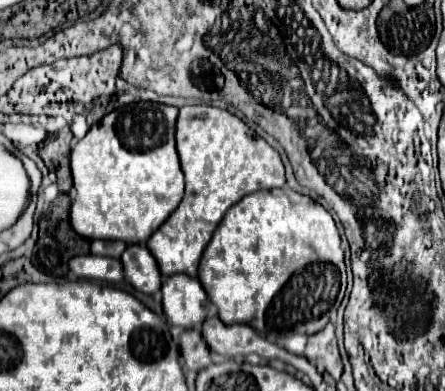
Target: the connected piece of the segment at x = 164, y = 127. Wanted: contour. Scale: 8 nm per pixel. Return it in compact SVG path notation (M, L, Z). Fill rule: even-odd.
M138 101L118 107L94 123L72 147L70 165L76 197L70 209L72 229L86 239L146 243L174 213L184 197L184 173L176 151L178 107Z

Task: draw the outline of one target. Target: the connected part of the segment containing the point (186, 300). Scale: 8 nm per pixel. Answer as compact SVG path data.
M170 275L162 283L162 307L170 325L192 329L206 319L208 295L196 277Z

